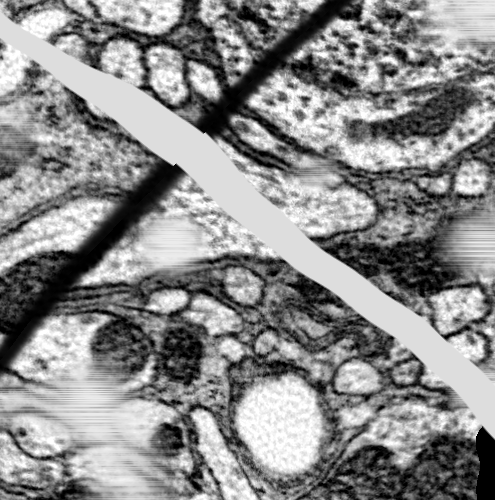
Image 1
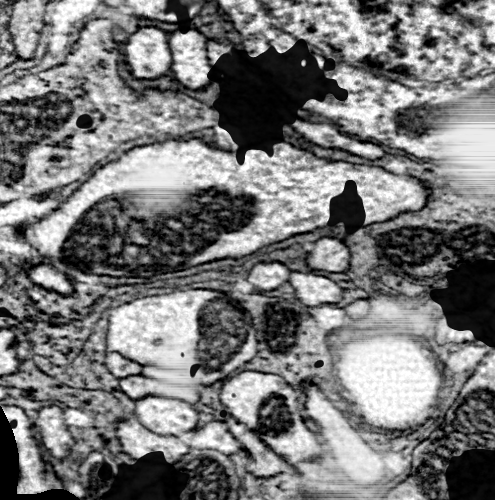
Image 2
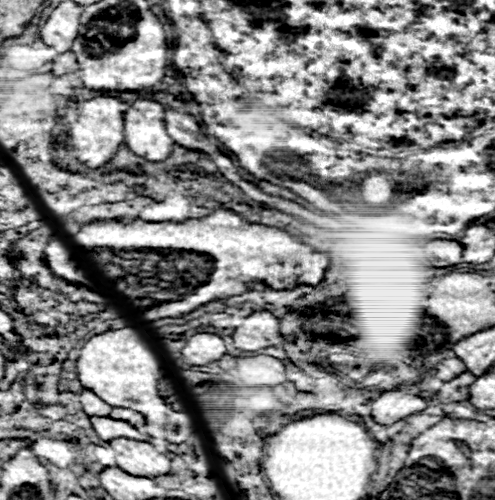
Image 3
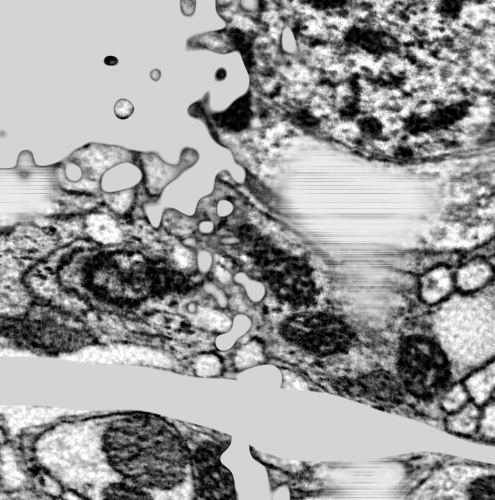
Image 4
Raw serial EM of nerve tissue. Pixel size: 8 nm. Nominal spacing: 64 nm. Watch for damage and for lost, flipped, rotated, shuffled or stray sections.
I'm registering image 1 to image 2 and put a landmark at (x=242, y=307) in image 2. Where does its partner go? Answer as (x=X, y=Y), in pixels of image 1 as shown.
(x=138, y=335)

